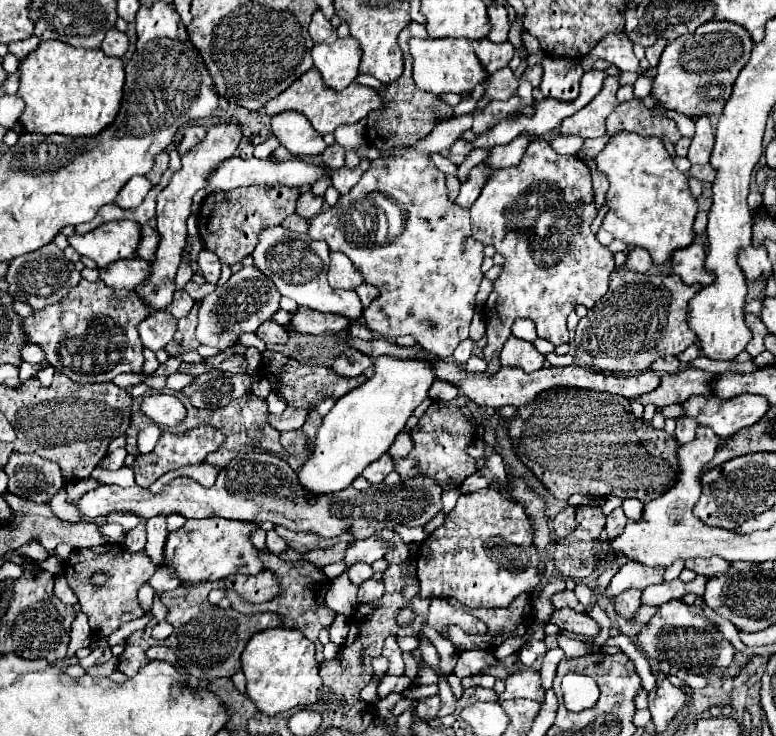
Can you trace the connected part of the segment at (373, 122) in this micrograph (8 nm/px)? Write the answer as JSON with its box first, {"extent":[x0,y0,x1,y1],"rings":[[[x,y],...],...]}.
{"extent":[367,22,453,152],"rings":[[[411,22],[407,28],[401,30],[399,34],[399,46],[403,50],[403,56],[405,56],[405,70],[401,74],[399,80],[395,80],[393,84],[387,86],[385,92],[381,92],[381,98],[385,102],[385,108],[383,110],[377,110],[377,112],[371,112],[367,118],[369,118],[369,124],[367,124],[367,140],[369,144],[373,144],[377,150],[381,152],[387,152],[391,148],[399,148],[399,146],[411,146],[415,144],[417,140],[425,138],[433,128],[435,128],[435,122],[437,120],[449,120],[453,118],[453,108],[449,104],[445,104],[443,100],[439,100],[435,94],[429,94],[425,90],[419,90],[411,78],[411,54],[409,54],[409,38],[427,38],[427,30],[425,26],[417,24],[417,22]]]}

